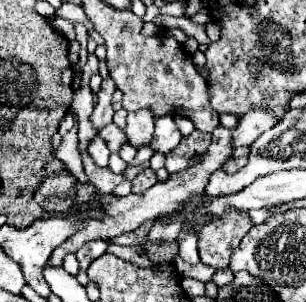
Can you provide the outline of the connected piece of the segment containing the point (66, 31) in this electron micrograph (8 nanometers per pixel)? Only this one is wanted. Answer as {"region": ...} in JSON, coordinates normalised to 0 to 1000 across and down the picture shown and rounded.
{"region":[[[163,60],[163,73],[170,73],[170,86],[183,86],[222,132],[242,132],[242,79],[229,79],[229,73],[203,66],[203,60]]]}

